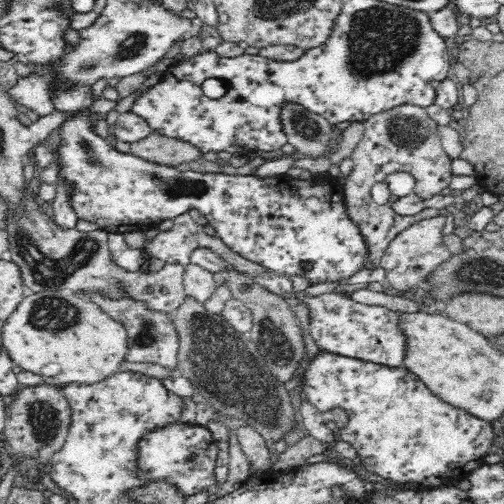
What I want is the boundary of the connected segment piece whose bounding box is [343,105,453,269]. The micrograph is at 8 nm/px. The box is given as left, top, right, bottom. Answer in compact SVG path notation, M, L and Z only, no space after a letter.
M402 105L374 115L363 122L365 133L350 158L354 162L343 189L346 215L358 227L366 246L366 268L380 267L382 256L390 242L403 230L426 218L440 215L435 209L426 208L415 216L400 216L392 210L392 200L385 204L376 203L372 197L372 188L376 184L386 184L389 174L406 172L414 178L413 194L421 199L430 199L445 188L449 188L453 172L451 158L441 145L438 123L430 118L423 106Z

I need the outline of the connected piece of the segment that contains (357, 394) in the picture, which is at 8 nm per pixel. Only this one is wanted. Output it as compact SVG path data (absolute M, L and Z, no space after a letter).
M320 352L306 369L304 375L305 380L303 381L305 385L303 388L307 395L307 400L318 409L318 413L328 412L328 410L334 407L343 407L349 414L348 424L344 428L336 427L335 423L332 421L326 421L326 426L329 429L332 429L332 432L338 439L349 442L356 449L357 454L362 461L361 465L366 471L378 474L378 476L384 478L384 480L390 480L392 483L389 486L396 490L398 490L397 488L417 488L414 490L429 491L446 487L447 485L456 487L456 483L452 481L451 477L455 475L467 477L470 473L480 470L484 456L488 456L488 452L490 452L492 446L494 446L496 434L494 434L494 428L490 422L480 420L479 418L472 416L472 414L467 413L464 409L459 409L458 407L447 403L445 400L442 400L427 387L427 384L424 384L424 381L420 377L411 372L411 370L408 370L404 365L386 366L385 364L376 364L374 362L366 362L337 354Z

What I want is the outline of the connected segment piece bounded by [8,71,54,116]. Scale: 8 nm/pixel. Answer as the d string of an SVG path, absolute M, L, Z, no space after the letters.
M42 71L32 72L28 78L20 78L18 84L12 87L8 93L14 101L29 107L39 116L54 111L52 101L48 97L46 75Z

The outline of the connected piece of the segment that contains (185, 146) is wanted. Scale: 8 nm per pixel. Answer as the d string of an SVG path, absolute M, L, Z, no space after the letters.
M156 131L131 143L130 152L152 162L160 162L168 166L191 163L198 160L203 154L203 150L191 142L166 136Z

